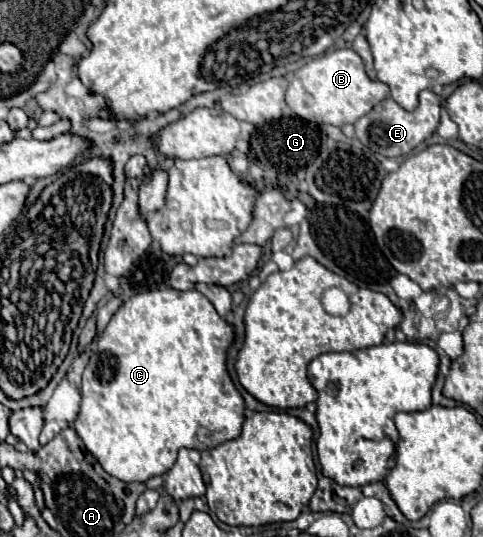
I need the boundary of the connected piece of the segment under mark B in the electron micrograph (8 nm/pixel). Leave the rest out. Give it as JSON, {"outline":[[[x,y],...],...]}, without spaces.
{"outline":[[[334,49],[310,59],[294,73],[286,91],[286,103],[298,117],[306,121],[322,121],[342,127],[364,117],[376,103],[388,97],[388,91],[388,85],[382,81],[372,81],[366,75],[358,53],[352,49]]]}

